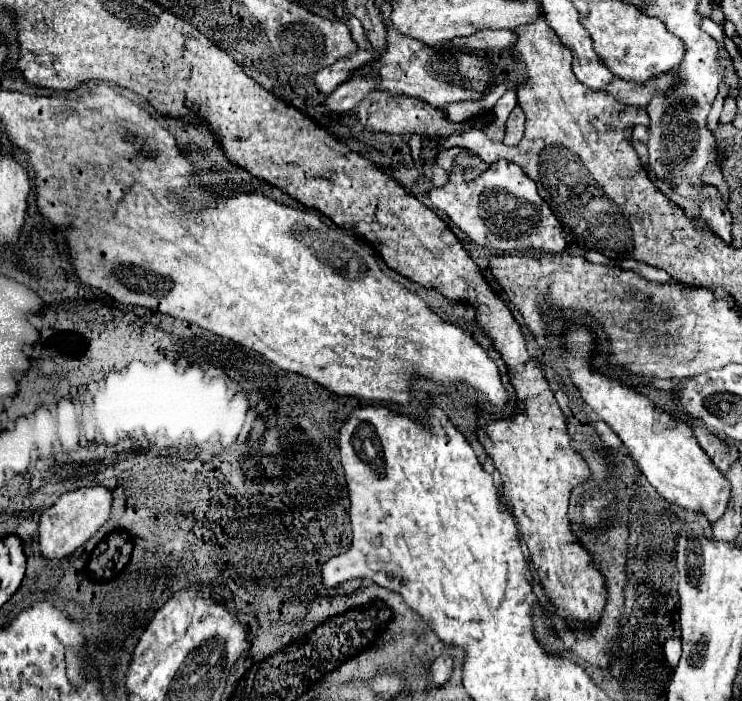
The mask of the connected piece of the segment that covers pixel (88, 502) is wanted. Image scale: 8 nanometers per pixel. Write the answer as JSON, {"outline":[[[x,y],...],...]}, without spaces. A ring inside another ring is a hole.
{"outline":[[[103,486],[93,488],[77,488],[65,492],[51,508],[41,514],[39,520],[39,550],[45,560],[61,560],[73,554],[79,546],[83,546],[109,518],[111,510],[111,492]]]}

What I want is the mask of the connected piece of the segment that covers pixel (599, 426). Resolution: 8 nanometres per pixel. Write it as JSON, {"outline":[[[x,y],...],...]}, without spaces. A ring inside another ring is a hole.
{"outline":[[[596,420],[593,422],[593,426],[606,446],[615,450],[620,449],[622,446],[621,440],[605,422],[602,420]]]}

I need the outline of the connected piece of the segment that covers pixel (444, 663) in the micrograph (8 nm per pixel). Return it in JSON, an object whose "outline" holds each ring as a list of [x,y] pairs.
{"outline":[[[437,658],[433,664],[431,664],[431,678],[433,678],[433,682],[435,684],[443,684],[443,682],[447,682],[447,678],[449,678],[449,674],[451,674],[451,666],[453,666],[453,662],[451,662],[451,658]]]}

